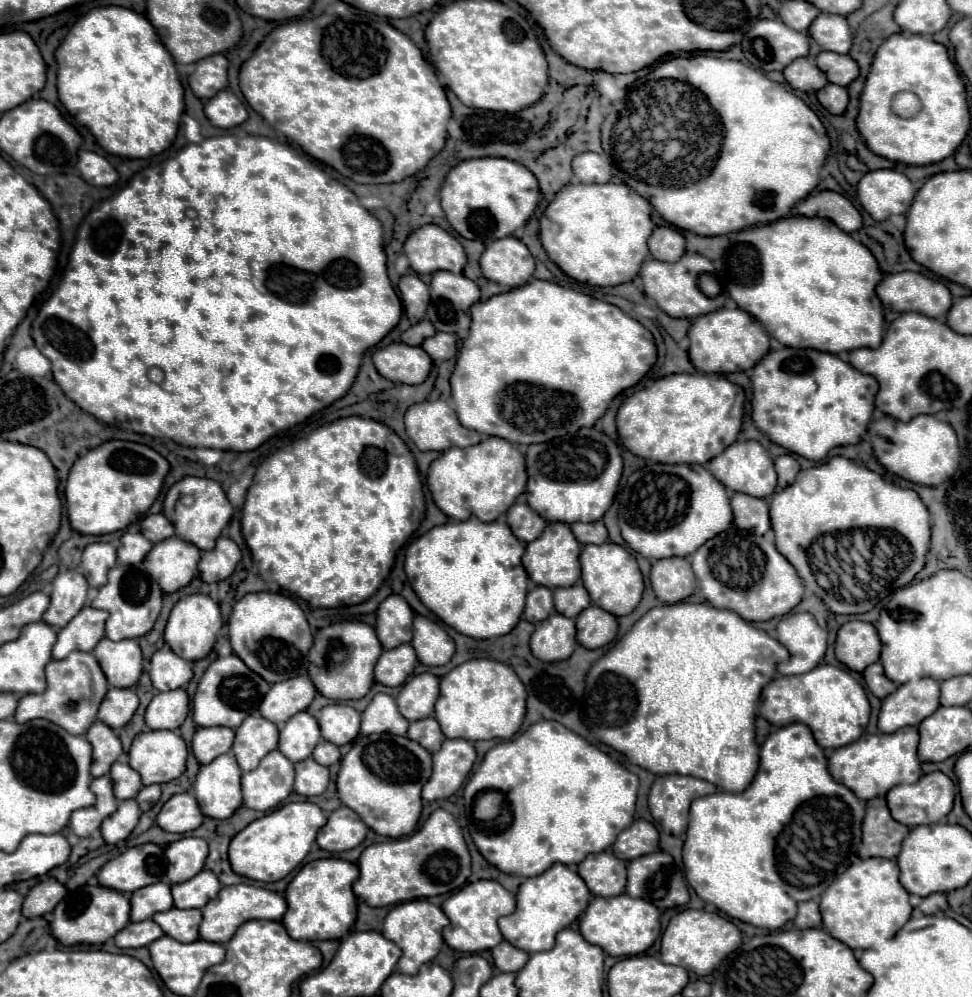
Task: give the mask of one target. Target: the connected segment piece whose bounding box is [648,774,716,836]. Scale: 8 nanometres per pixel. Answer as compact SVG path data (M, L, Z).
M658 776L648 794L650 814L666 834L680 836L688 826L690 802L700 796L714 794L716 786L694 776Z

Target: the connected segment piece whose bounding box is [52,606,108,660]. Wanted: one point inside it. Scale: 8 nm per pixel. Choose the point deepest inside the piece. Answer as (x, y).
(86, 628)

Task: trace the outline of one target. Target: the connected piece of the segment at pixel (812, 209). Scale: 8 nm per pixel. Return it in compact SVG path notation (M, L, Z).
M830 190L810 194L808 198L800 200L796 204L796 212L800 216L808 216L808 218L812 218L812 216L828 218L828 220L836 222L836 226L840 226L840 230L844 230L848 234L862 226L862 216L852 206L852 202Z

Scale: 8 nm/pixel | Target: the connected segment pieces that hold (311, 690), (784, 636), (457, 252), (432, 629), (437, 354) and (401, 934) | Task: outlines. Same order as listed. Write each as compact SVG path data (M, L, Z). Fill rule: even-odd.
M296 676L272 684L266 700L260 704L262 716L274 724L284 724L294 714L306 710L316 696L316 688L308 676Z
M808 612L784 616L776 626L776 638L790 652L790 660L778 664L780 674L804 674L824 658L826 630L822 630Z
M436 224L414 230L404 242L404 252L412 270L418 274L434 274L438 270L462 274L466 266L462 244Z
M416 616L414 618L414 638L412 646L418 660L426 666L444 666L454 654L454 642L436 622Z
M436 332L434 336L426 338L422 342L422 348L428 352L428 356L438 362L438 360L450 360L456 354L456 334L440 334Z
M421 898L394 906L384 920L382 936L396 942L396 946L400 946L400 950L404 952L402 958L398 960L396 970L402 974L416 974L422 964L430 962L440 952L440 946L444 942L442 928L446 924L448 924L448 916L442 912L440 906L434 906L428 899Z

